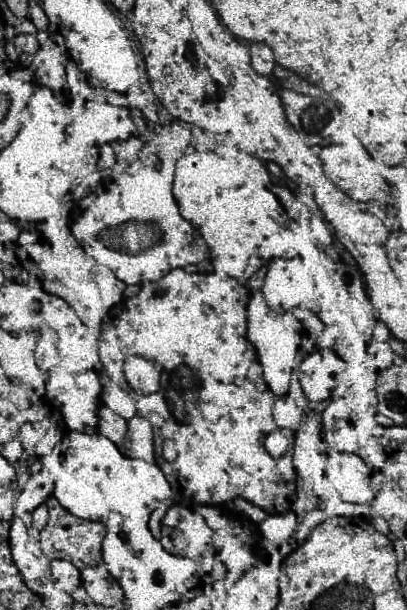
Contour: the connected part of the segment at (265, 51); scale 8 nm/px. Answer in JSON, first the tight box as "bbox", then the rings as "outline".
{"bbox":[249,41,275,75],"outline":[[[255,41],[249,45],[251,47],[251,63],[253,69],[261,75],[271,75],[275,69],[275,57],[273,57],[273,49],[269,43],[263,41]]]}

